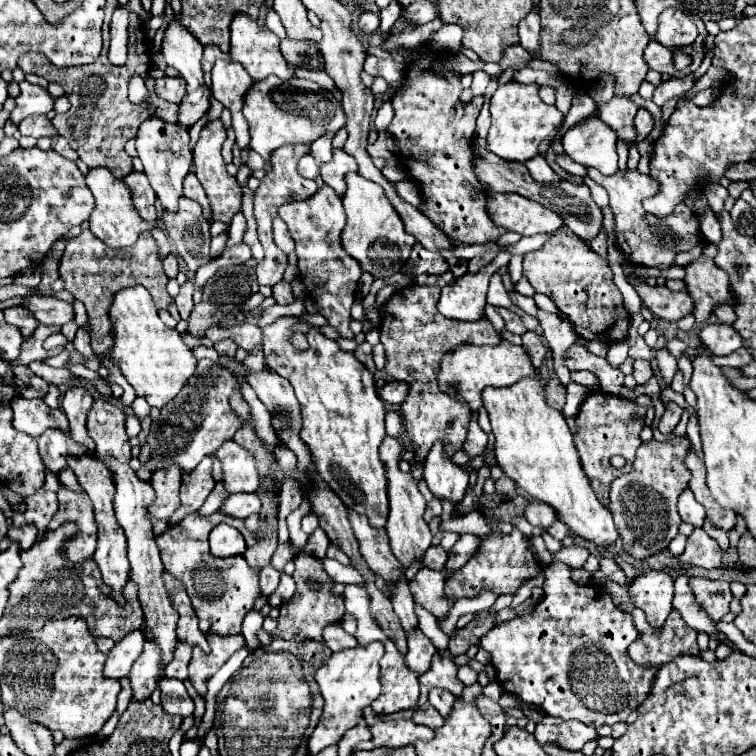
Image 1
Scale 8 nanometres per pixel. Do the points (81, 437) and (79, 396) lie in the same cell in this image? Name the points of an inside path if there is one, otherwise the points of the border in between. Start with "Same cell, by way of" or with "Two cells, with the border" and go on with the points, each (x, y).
Same cell, by way of (71, 417)

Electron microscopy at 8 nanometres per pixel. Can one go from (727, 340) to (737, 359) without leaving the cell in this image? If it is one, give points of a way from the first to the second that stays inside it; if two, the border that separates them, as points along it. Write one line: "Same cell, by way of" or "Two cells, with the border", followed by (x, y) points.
Two cells, with the border (711, 354), (717, 356), (732, 354), (733, 352), (739, 350), (739, 348), (743, 347)

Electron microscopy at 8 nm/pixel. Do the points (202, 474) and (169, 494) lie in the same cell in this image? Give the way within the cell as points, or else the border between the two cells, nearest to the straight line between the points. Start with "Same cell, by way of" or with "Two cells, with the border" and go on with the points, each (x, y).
Two cells, with the border (168, 521), (169, 518), (171, 518), (171, 516), (177, 511), (177, 508), (179, 508), (179, 506), (181, 505), (180, 487), (182, 486), (183, 474)

